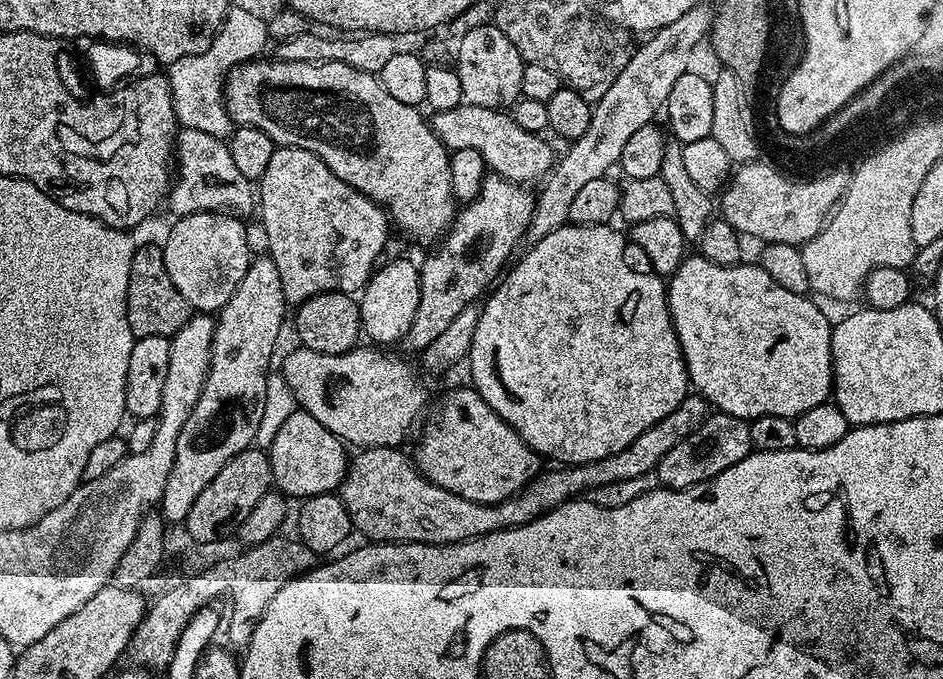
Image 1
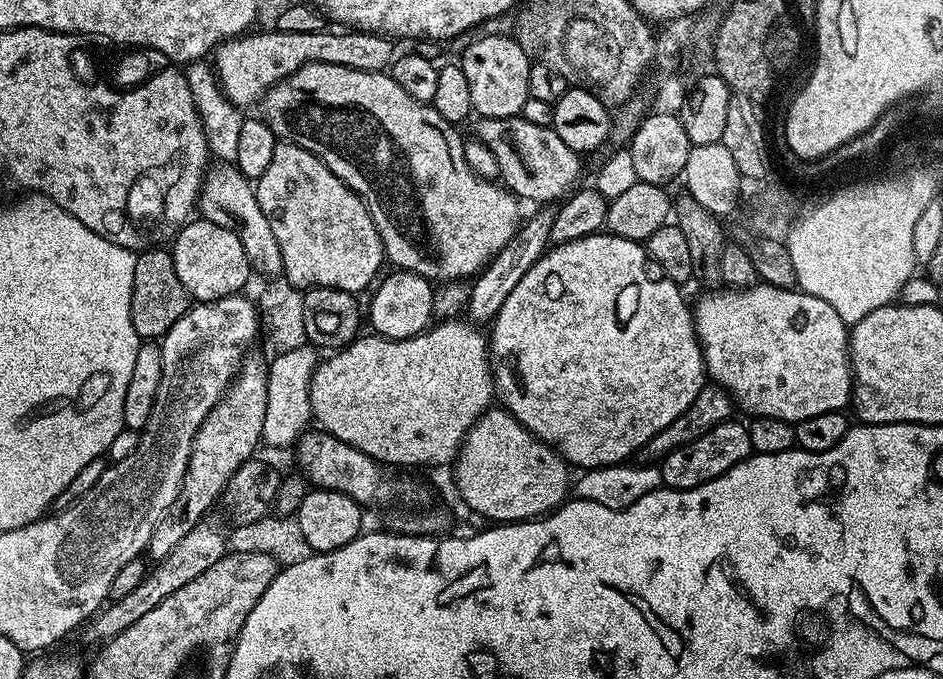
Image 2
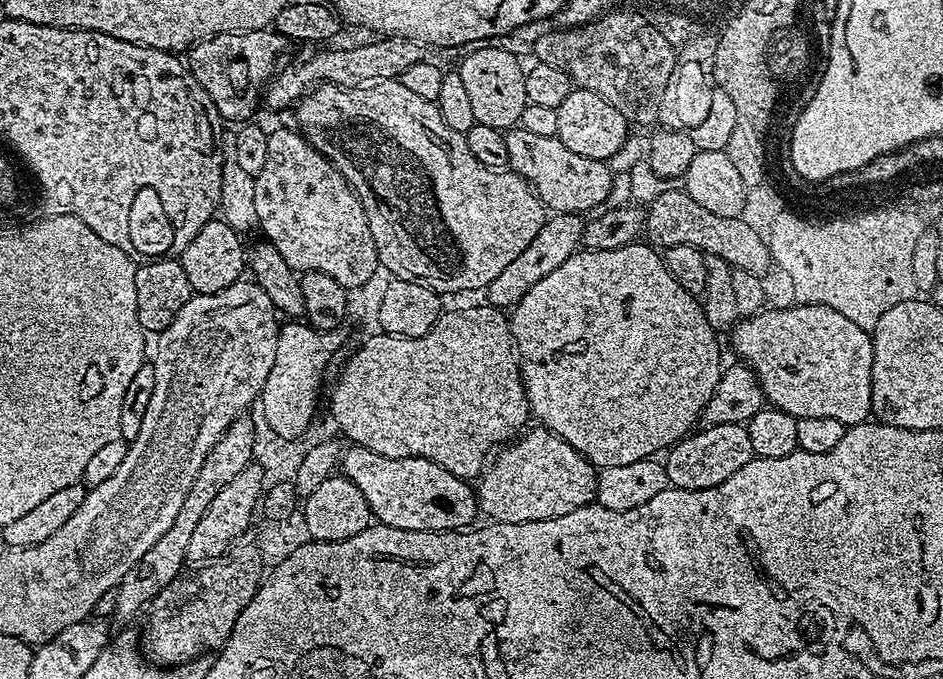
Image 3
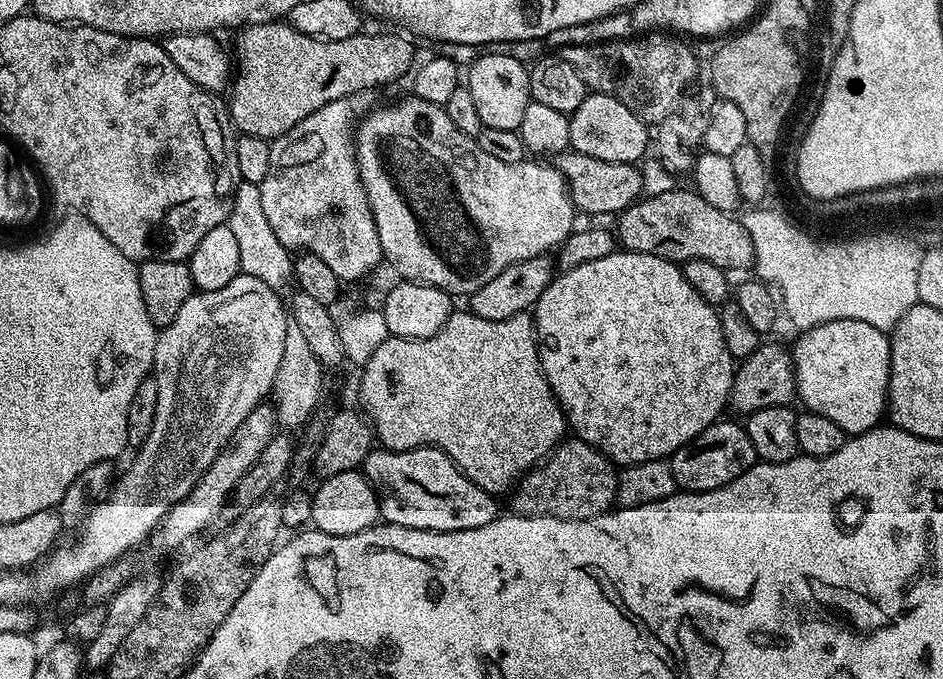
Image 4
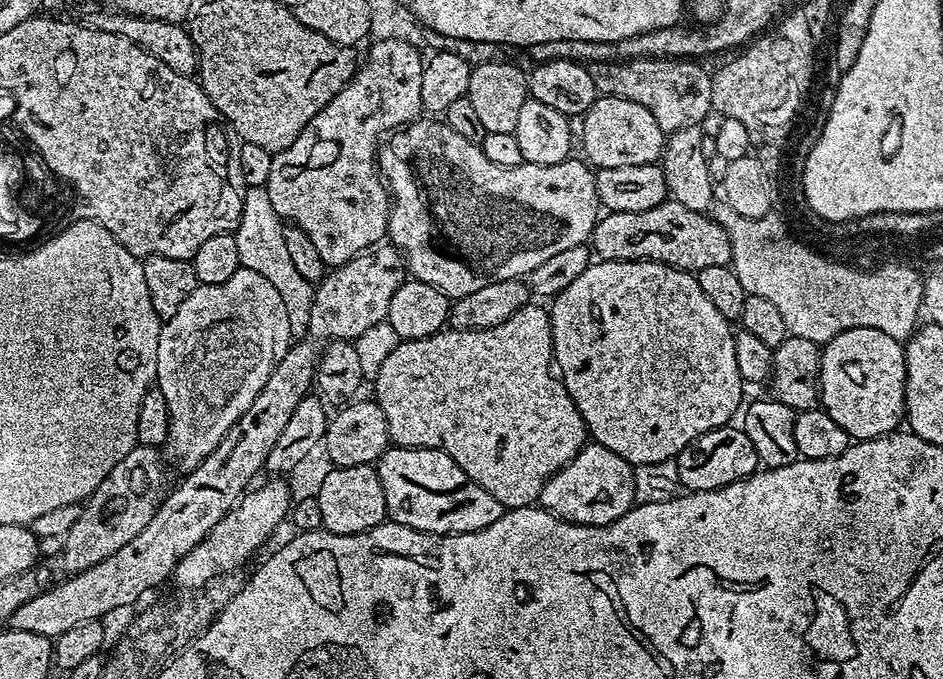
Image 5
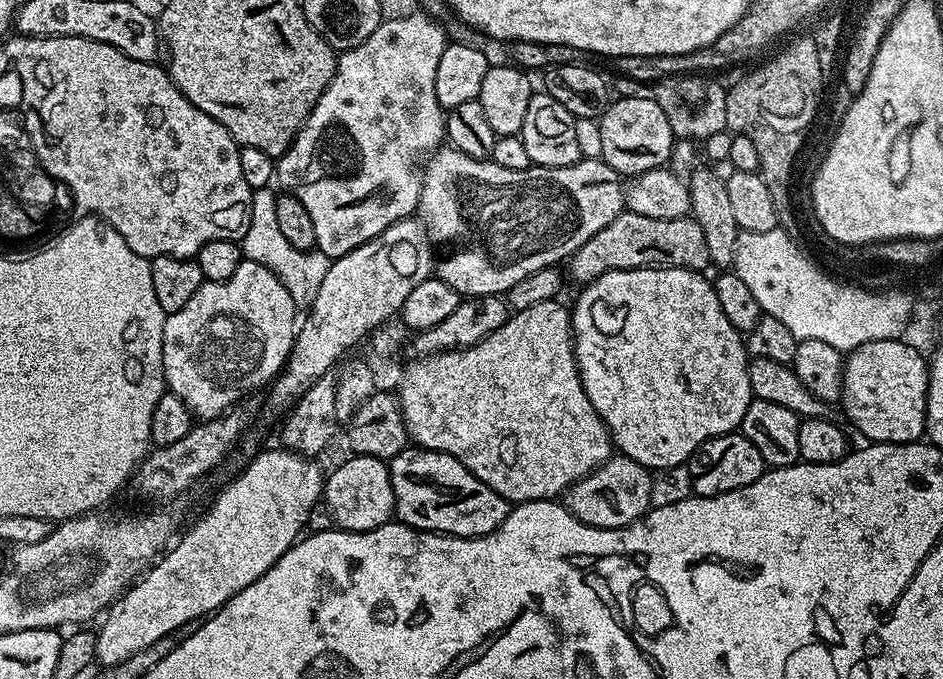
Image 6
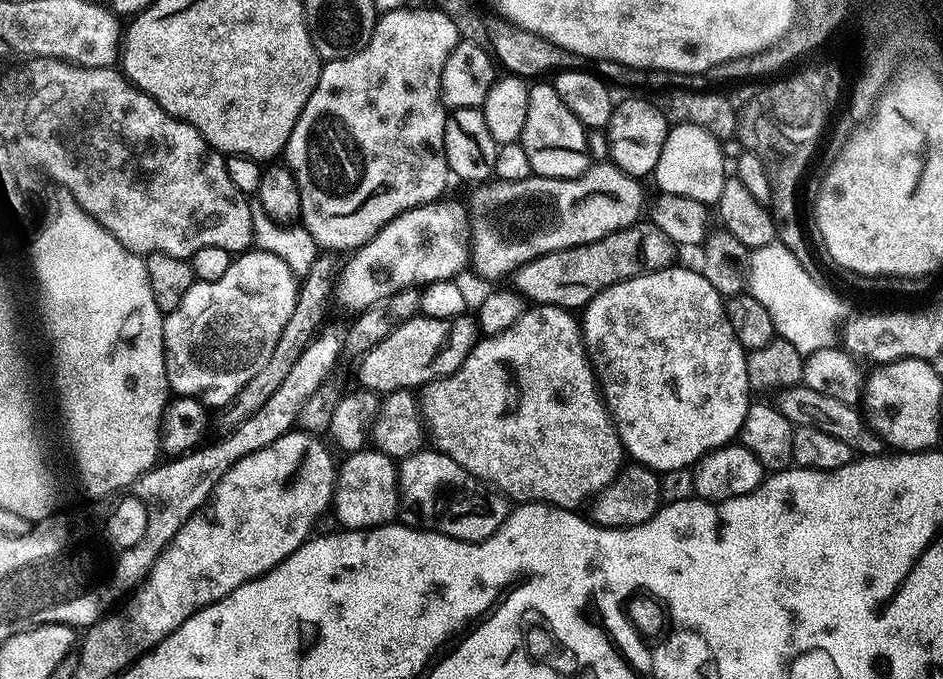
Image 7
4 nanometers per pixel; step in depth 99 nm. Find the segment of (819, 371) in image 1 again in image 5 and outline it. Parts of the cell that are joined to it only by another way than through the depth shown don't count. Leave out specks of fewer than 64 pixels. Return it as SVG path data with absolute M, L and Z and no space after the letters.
M855 328L823 345L820 354L820 398L826 414L853 441L885 436L901 427L907 390L904 344L873 328Z

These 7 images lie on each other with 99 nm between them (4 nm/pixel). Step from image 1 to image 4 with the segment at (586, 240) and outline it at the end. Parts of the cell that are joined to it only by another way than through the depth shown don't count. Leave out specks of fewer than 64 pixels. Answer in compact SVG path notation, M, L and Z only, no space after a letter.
M617 250L606 254L606 258L597 258L595 262L582 262L582 266L561 271L538 298L534 309L536 326L536 343L540 350L540 368L544 371L546 382L556 396L556 402L564 411L567 427L574 431L575 439L585 440L590 446L598 449L617 466L627 466L646 462L647 460L663 460L671 457L673 452L684 444L690 443L702 430L709 428L721 419L720 412L730 404L732 395L732 374L734 361L726 350L726 342L722 338L719 311L713 305L707 304L686 282L679 263L663 260L654 254L638 254Z

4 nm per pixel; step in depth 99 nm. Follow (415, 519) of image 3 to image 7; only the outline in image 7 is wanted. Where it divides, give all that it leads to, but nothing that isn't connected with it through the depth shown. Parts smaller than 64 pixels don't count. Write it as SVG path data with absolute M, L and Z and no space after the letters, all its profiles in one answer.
M421 450L399 461L398 487L403 507L408 507L425 529L459 540L475 542L493 536L510 511L510 501L503 492L469 476L467 470L445 452Z

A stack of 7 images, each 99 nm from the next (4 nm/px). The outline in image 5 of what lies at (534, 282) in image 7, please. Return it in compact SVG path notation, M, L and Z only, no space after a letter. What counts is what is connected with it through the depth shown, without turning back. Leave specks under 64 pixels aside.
M671 198L650 210L608 212L601 215L591 234L590 247L602 260L653 260L693 274L706 270L706 266L729 266L732 263L732 246L724 227L712 219L711 215L690 210L690 206L682 206Z

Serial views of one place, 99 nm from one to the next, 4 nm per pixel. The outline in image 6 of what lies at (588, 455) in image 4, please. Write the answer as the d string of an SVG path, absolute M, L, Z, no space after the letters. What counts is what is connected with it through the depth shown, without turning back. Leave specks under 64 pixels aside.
M613 454L589 476L571 484L562 497L562 503L575 520L580 520L591 528L624 528L640 519L652 507L651 481L652 472L634 462L634 458Z

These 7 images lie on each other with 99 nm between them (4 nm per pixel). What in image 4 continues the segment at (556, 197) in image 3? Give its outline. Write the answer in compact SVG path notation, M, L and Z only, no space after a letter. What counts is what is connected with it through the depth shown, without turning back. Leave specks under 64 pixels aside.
M565 150L555 157L554 166L568 183L568 193L572 195L573 208L581 213L619 214L641 199L643 182L636 164L602 162L602 158L590 158L581 152Z

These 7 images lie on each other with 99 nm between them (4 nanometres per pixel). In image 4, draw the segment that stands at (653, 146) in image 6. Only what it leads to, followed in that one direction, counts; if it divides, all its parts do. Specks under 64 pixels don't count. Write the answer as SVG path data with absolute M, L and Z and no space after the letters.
M592 92L585 96L582 106L578 106L578 110L568 116L568 122L571 151L581 152L590 158L602 158L602 162L636 164L649 151L649 125L639 120L630 110L626 110L622 102L612 96L604 96L601 92Z

